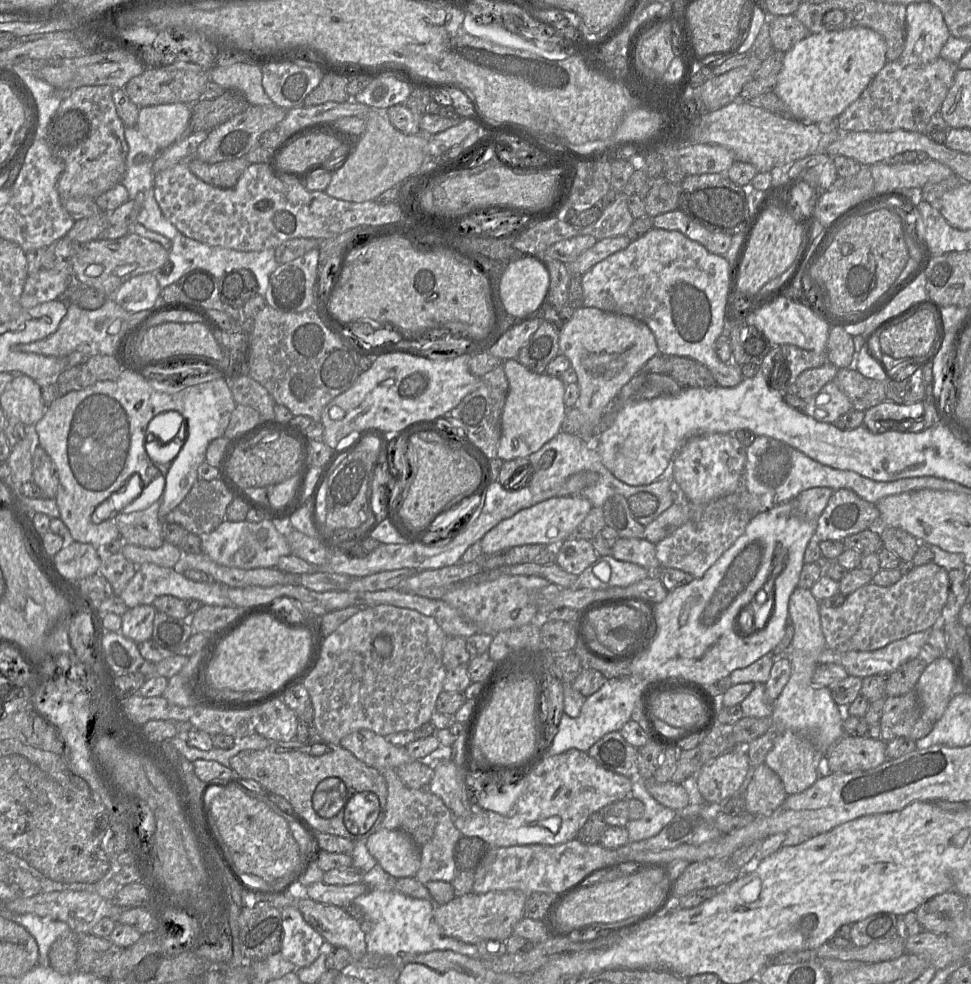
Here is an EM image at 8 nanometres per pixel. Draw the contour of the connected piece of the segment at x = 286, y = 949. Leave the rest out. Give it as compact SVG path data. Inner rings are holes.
M295 907L281 910L283 938L281 955L296 968L310 966L327 950L327 942L303 918Z

